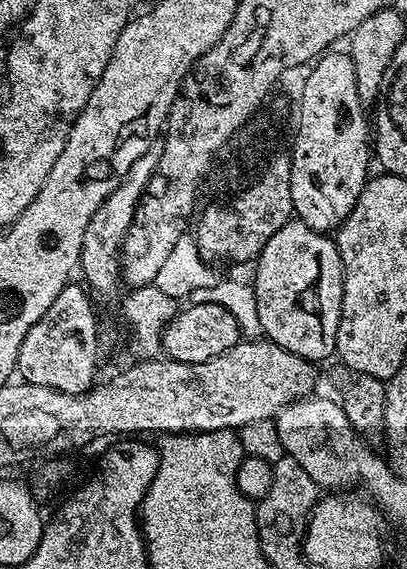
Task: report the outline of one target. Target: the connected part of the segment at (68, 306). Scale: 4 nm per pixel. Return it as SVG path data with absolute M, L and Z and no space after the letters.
M69 283L58 299L50 303L46 315L26 335L20 348L18 373L27 384L50 387L63 393L87 393L96 377L97 326L93 298L83 284Z

